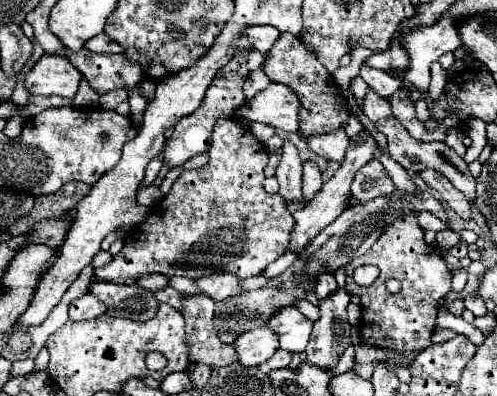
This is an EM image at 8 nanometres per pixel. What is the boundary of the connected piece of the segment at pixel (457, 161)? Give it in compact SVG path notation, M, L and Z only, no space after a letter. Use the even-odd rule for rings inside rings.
M389 118L389 122L381 122L381 126L377 126L377 130L387 136L387 152L389 152L391 158L393 158L395 162L399 162L405 170L421 172L421 170L425 170L425 168L433 168L433 170L441 172L443 176L447 176L447 178L453 182L453 186L455 186L457 190L461 190L461 192L473 202L475 178L469 174L467 162L465 162L461 156L457 156L457 152L451 150L445 142L429 142L429 144L417 142L415 138L411 138L411 136L407 134L407 130L405 130L395 118Z

